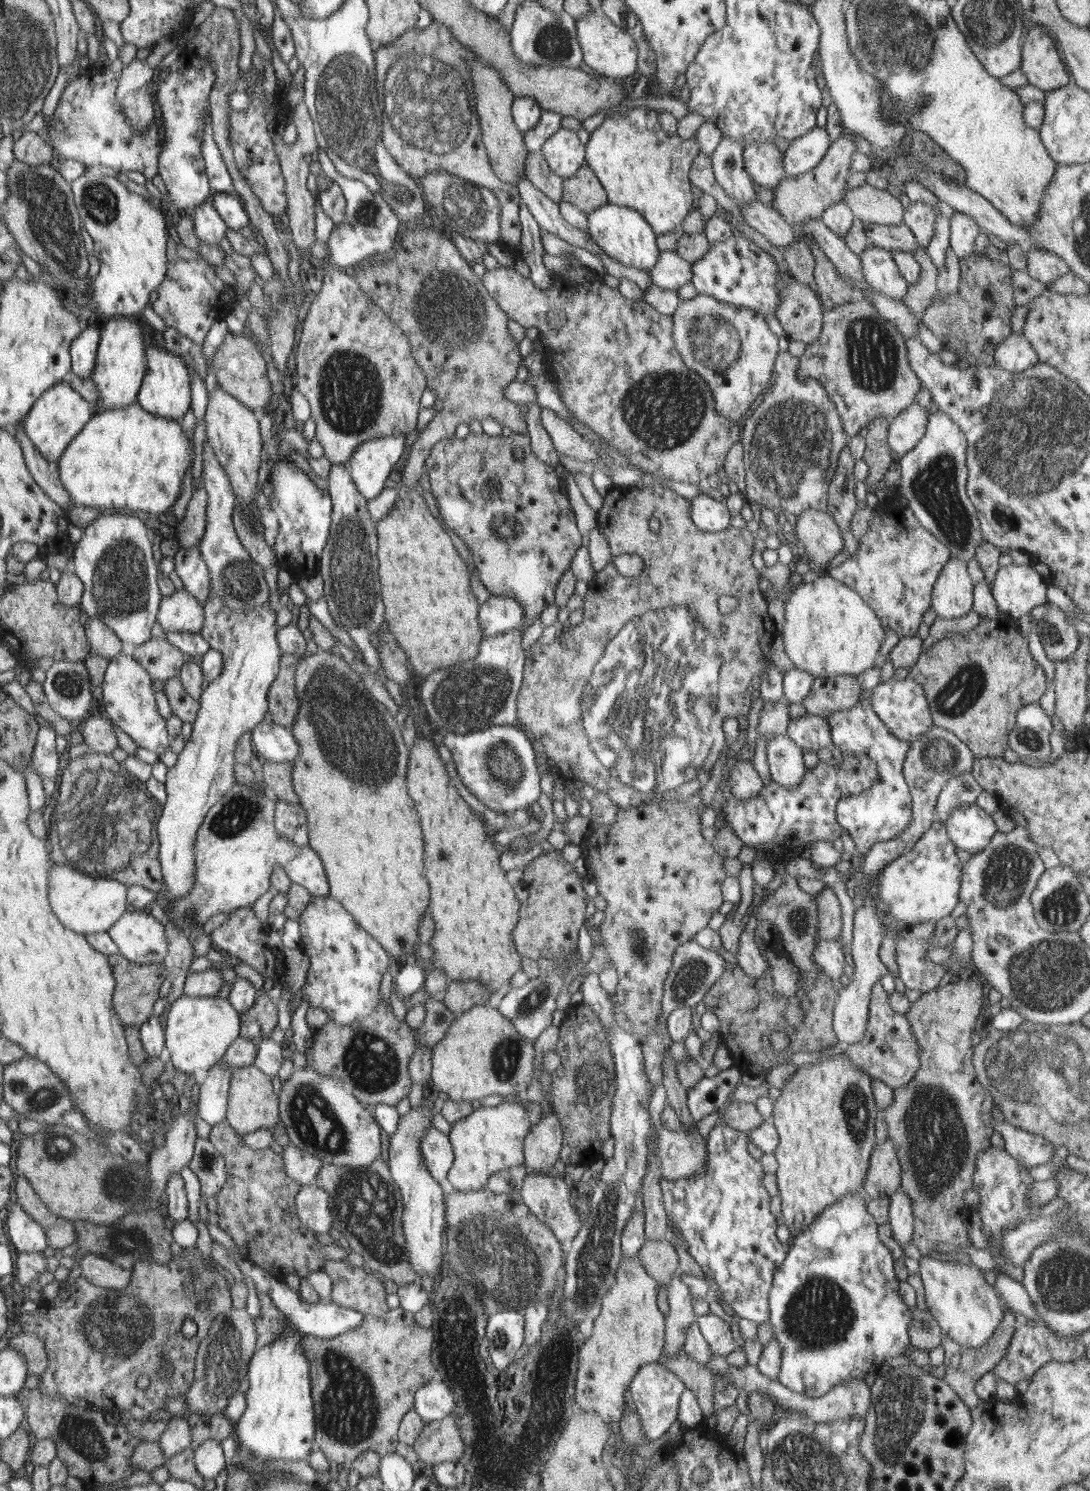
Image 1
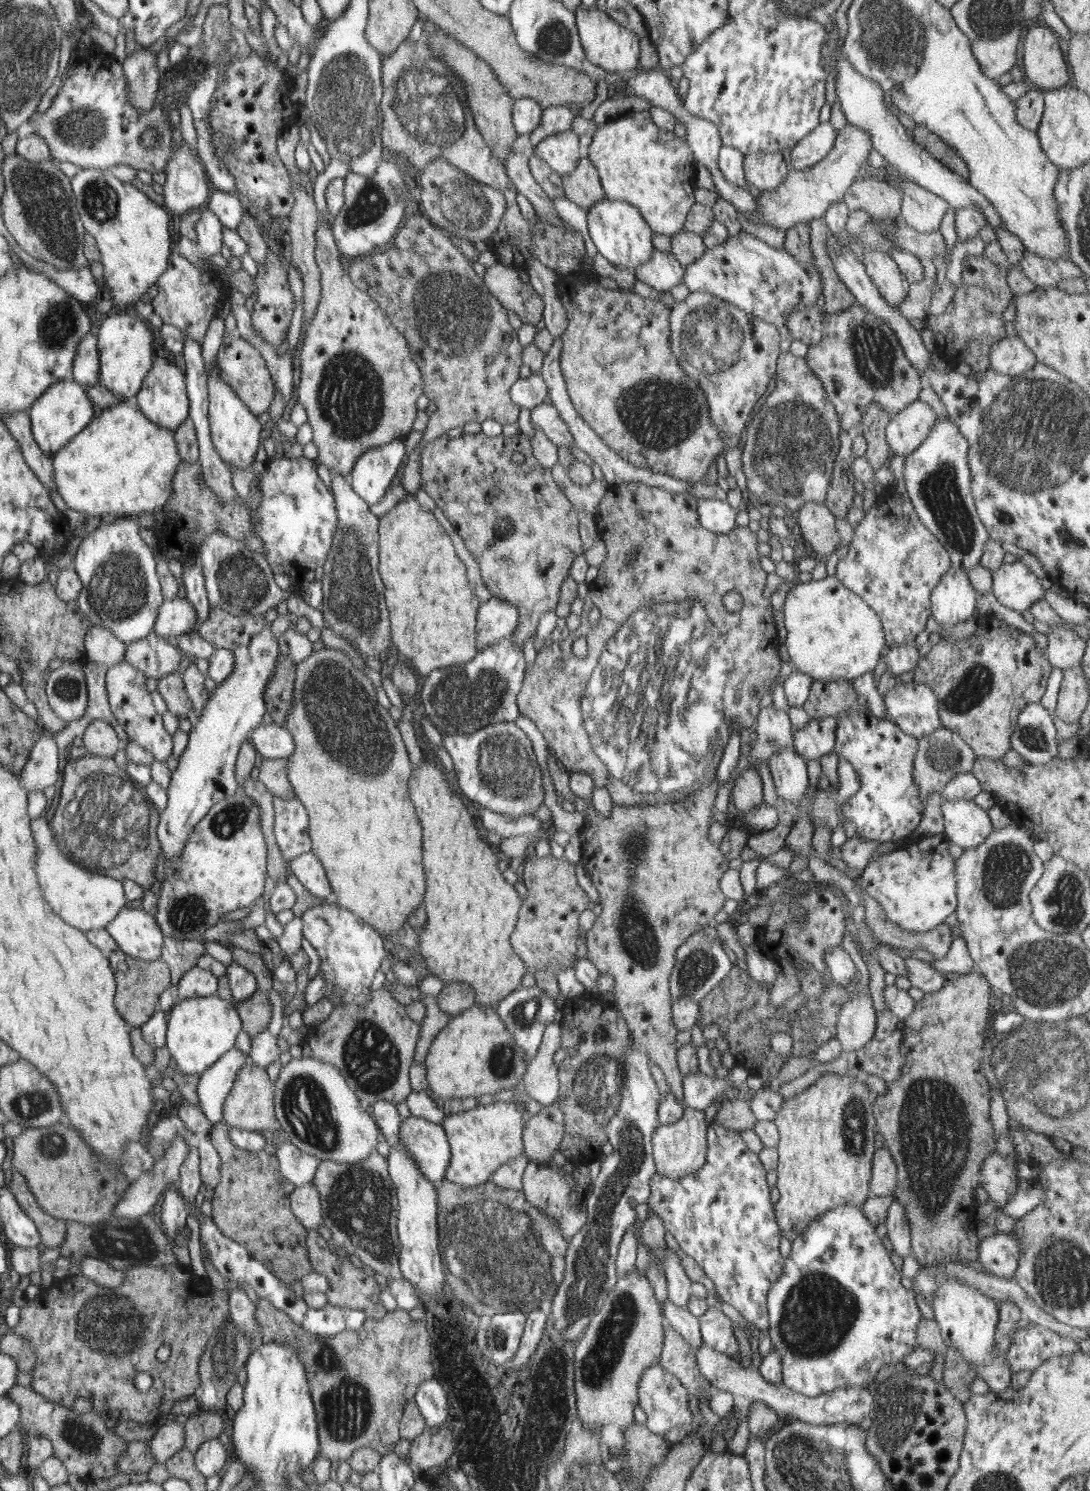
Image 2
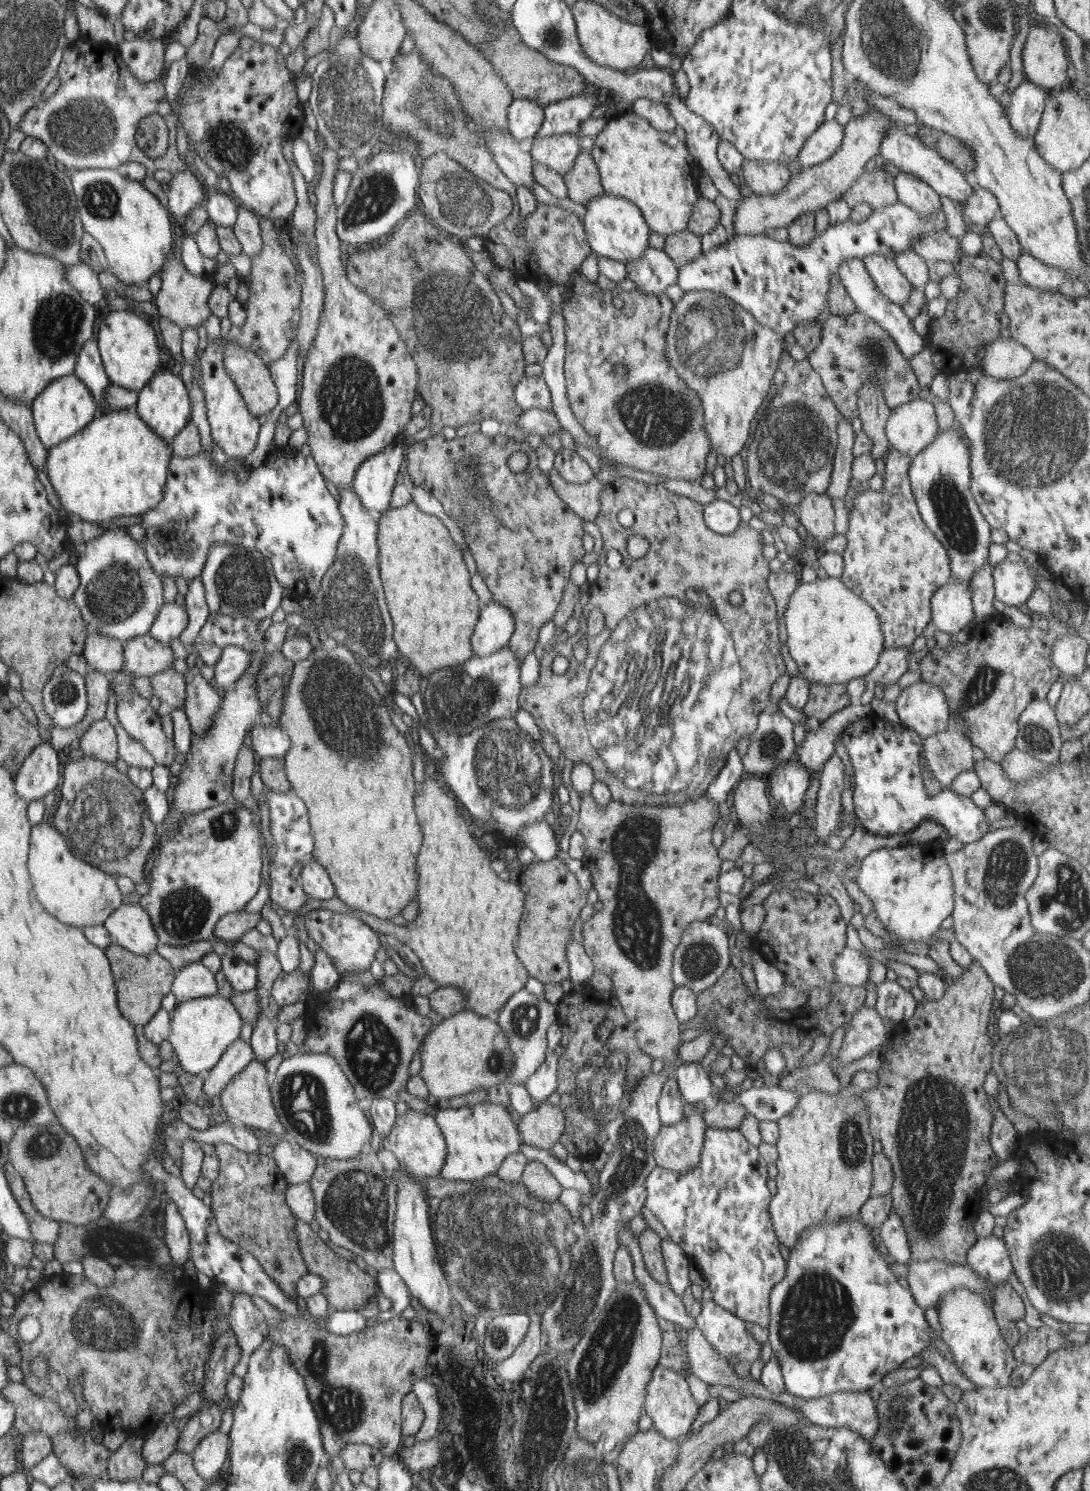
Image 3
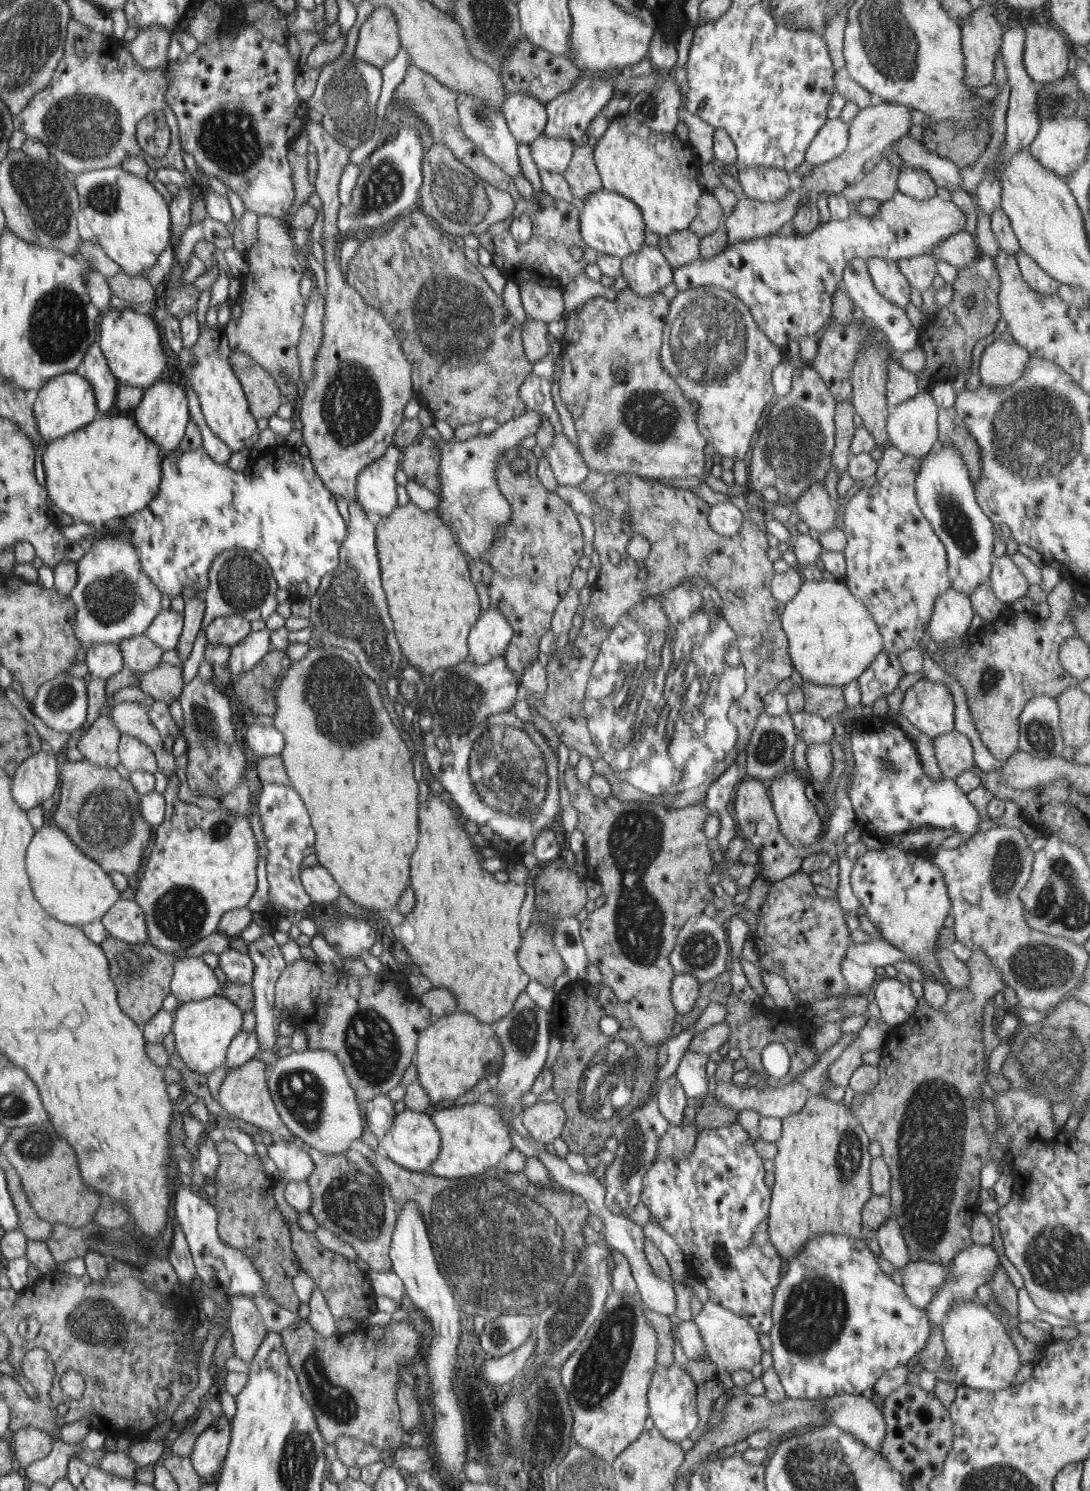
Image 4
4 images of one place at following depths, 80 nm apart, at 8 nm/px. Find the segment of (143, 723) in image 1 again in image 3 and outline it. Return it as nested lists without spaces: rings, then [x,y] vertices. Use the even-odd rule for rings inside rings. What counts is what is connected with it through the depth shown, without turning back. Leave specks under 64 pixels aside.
[[[123,667],[122,670],[114,672],[114,676],[115,673],[118,675],[113,678],[112,673],[110,686],[113,691],[118,693],[116,712],[120,726],[124,728],[131,737],[134,737],[138,742],[142,743],[142,746],[154,757],[155,764],[169,767],[170,764],[174,762],[177,752],[176,749],[174,749],[174,741],[168,740],[168,738],[164,736],[164,730],[162,730],[162,726],[160,726],[160,720],[158,720],[158,714],[154,712],[152,706],[148,706],[148,701],[150,700],[142,697],[134,687],[132,687],[132,678],[136,676],[131,674],[125,667]]]

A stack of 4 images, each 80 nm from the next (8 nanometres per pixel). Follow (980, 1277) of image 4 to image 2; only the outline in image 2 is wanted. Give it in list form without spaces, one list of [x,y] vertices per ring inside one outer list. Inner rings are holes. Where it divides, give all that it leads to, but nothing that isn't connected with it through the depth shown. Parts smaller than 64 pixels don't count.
[[[998,1232],[979,1241],[978,1262],[992,1275],[1014,1278],[1018,1266],[1020,1249],[1017,1232]]]

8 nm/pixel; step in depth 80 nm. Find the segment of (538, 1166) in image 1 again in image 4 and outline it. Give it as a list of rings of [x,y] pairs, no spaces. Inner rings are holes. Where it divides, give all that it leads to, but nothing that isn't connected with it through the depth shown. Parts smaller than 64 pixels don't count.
[[[557,1100],[536,1101],[523,1111],[522,1122],[530,1136],[551,1147],[555,1138],[561,1136],[567,1121],[567,1112]]]

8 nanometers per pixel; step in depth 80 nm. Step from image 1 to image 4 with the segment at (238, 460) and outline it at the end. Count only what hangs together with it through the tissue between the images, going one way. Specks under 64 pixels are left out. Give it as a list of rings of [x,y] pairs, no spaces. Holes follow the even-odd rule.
[[[208,323],[202,324],[199,330],[198,340],[194,348],[183,350],[178,354],[180,368],[183,370],[184,381],[187,379],[188,385],[194,389],[200,400],[201,410],[205,416],[207,425],[213,433],[223,440],[232,450],[237,453],[244,448],[252,448],[254,442],[258,440],[258,426],[256,426],[255,415],[250,414],[246,396],[242,392],[242,386],[238,378],[234,376],[234,368],[230,362],[230,348],[228,348],[227,334],[222,332],[222,327],[211,328]],[[194,362],[192,366],[190,363]]]

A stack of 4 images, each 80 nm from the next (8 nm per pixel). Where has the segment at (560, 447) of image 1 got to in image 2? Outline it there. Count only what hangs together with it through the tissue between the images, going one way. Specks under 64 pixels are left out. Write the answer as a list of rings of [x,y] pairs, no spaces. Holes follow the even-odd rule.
[[[543,403],[535,406],[530,411],[530,420],[533,428],[545,432],[557,447],[575,445],[572,433],[554,405]]]

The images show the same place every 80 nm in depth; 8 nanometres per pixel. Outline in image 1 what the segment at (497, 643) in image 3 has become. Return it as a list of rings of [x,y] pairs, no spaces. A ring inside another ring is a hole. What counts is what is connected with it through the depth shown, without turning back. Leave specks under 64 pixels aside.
[[[491,595],[480,609],[479,621],[483,625],[484,636],[495,636],[511,632],[522,626],[524,611],[516,599]]]

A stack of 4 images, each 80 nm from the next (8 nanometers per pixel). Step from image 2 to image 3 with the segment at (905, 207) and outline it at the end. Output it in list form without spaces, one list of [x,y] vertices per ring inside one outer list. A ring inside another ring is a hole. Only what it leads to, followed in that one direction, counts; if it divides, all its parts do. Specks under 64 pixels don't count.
[[[899,172],[894,179],[894,186],[898,200],[917,210],[921,216],[939,211],[939,194],[920,177]]]

